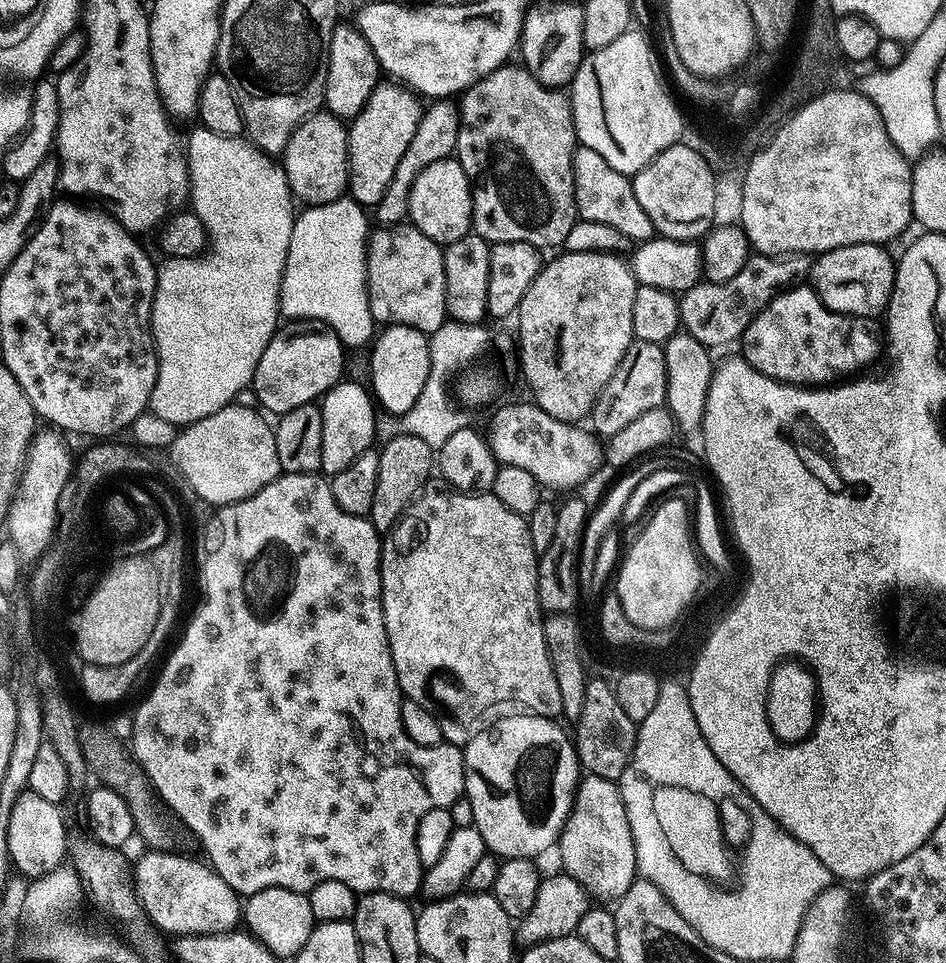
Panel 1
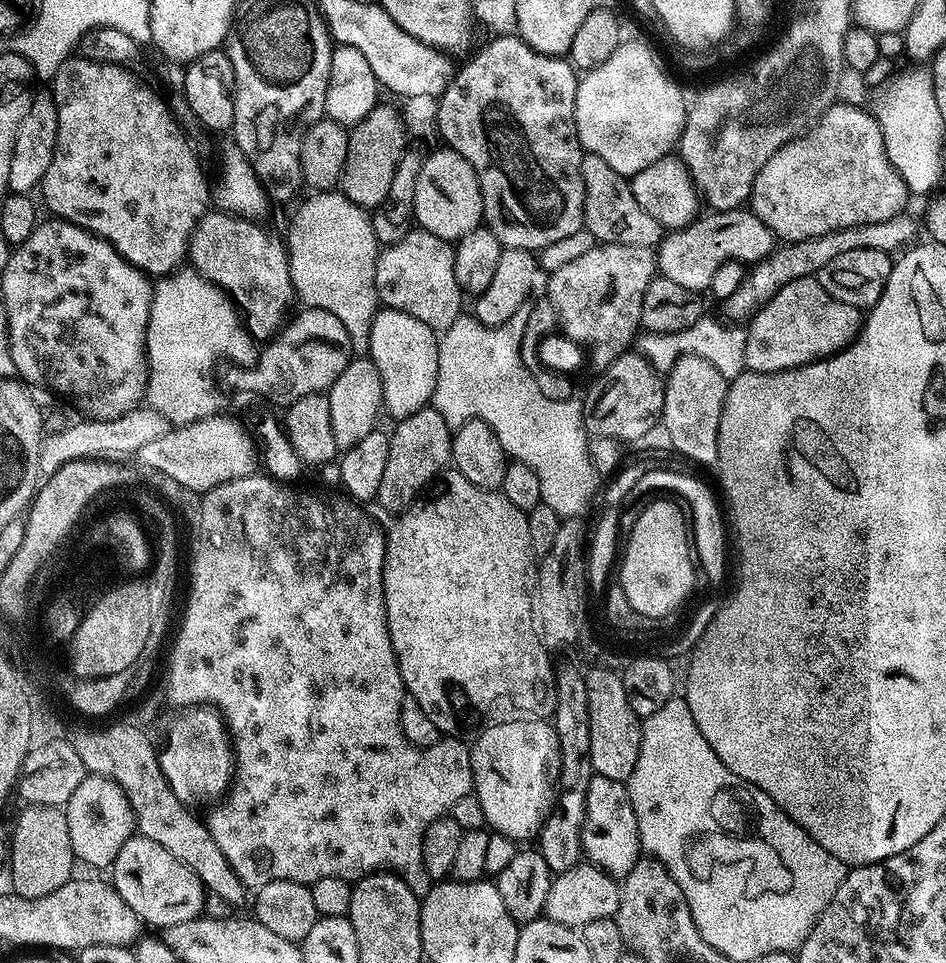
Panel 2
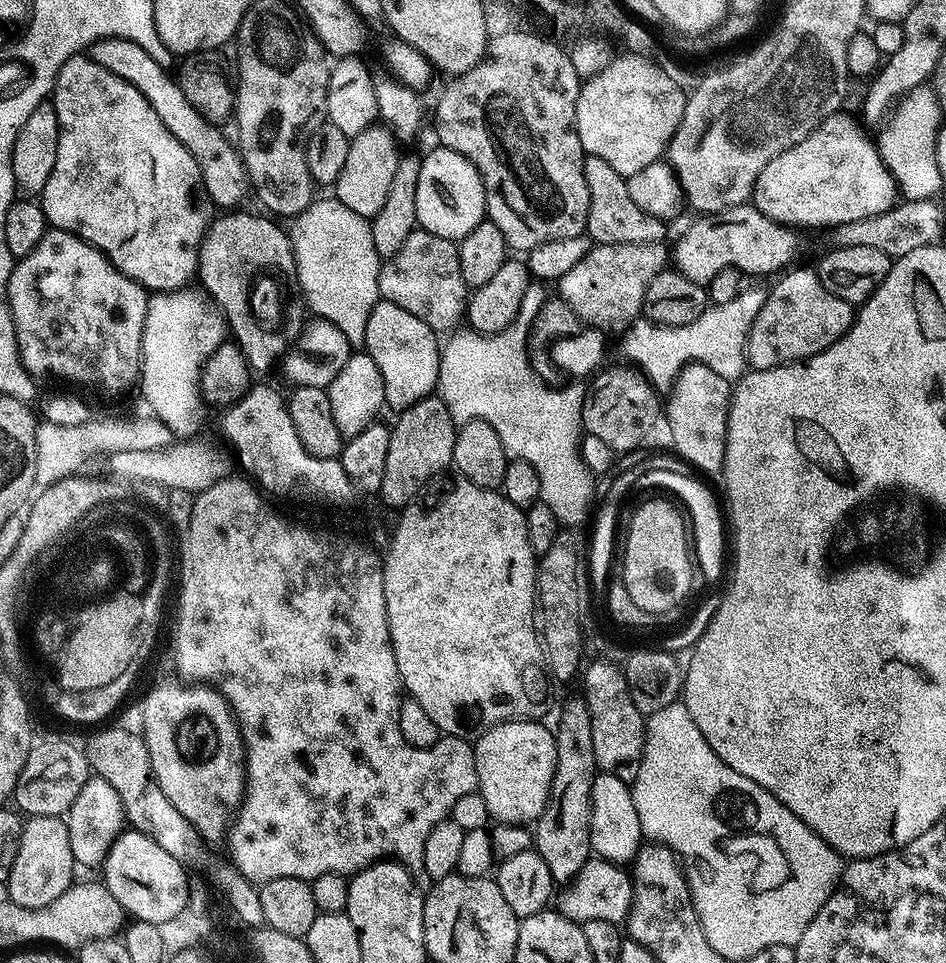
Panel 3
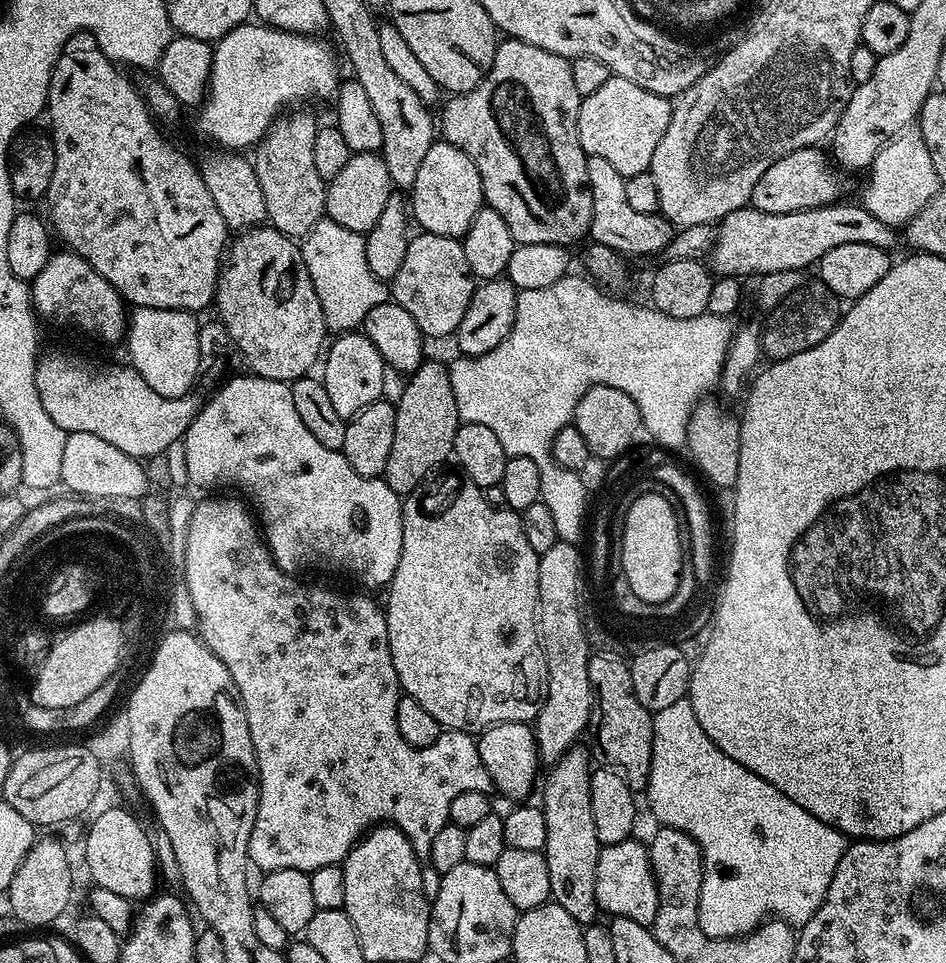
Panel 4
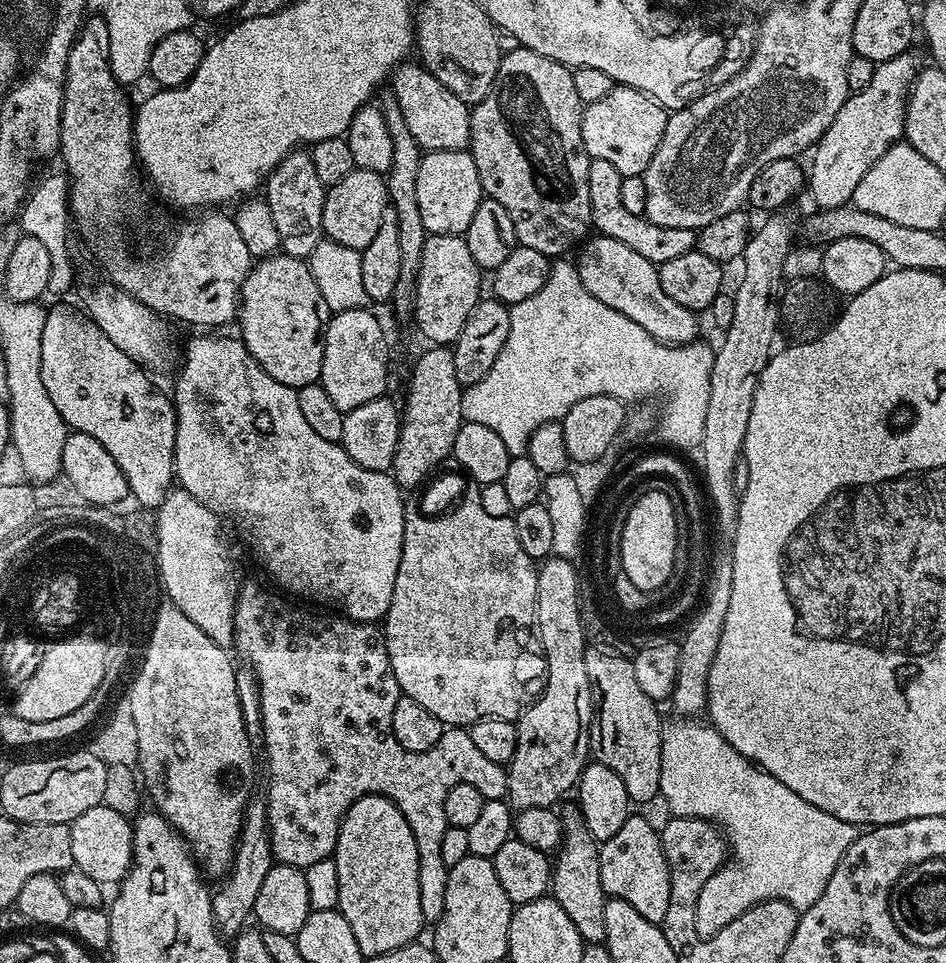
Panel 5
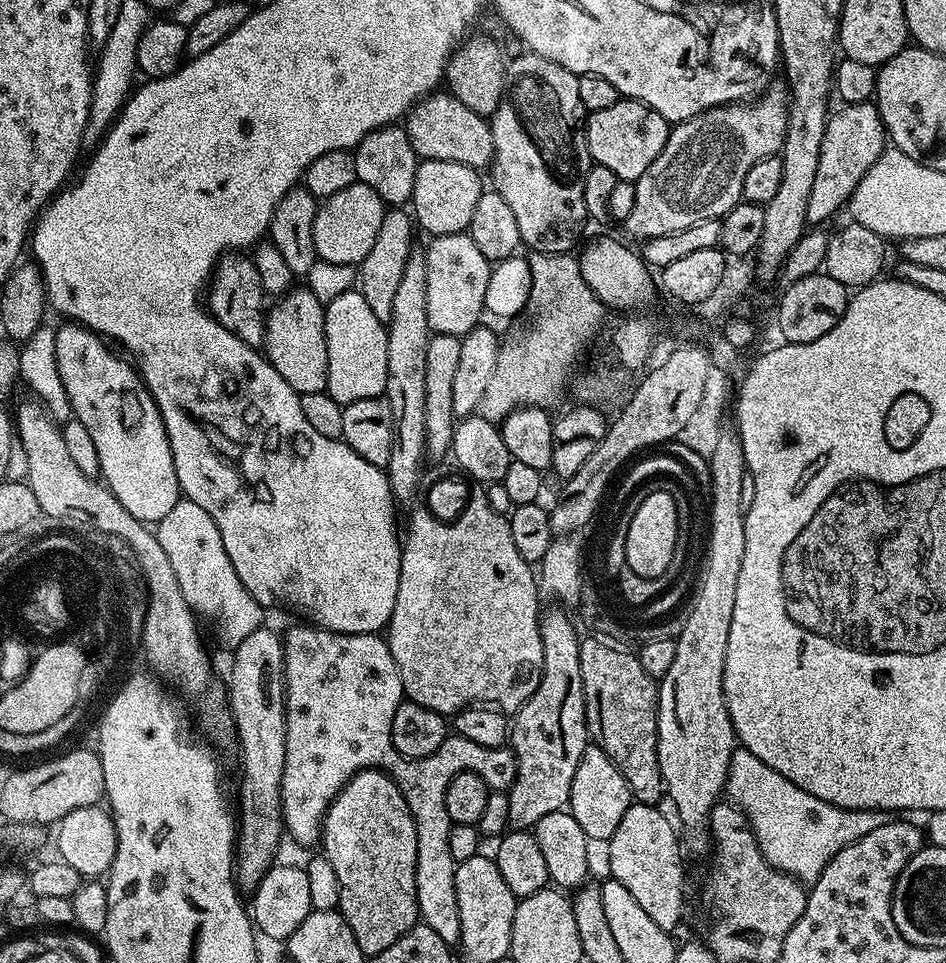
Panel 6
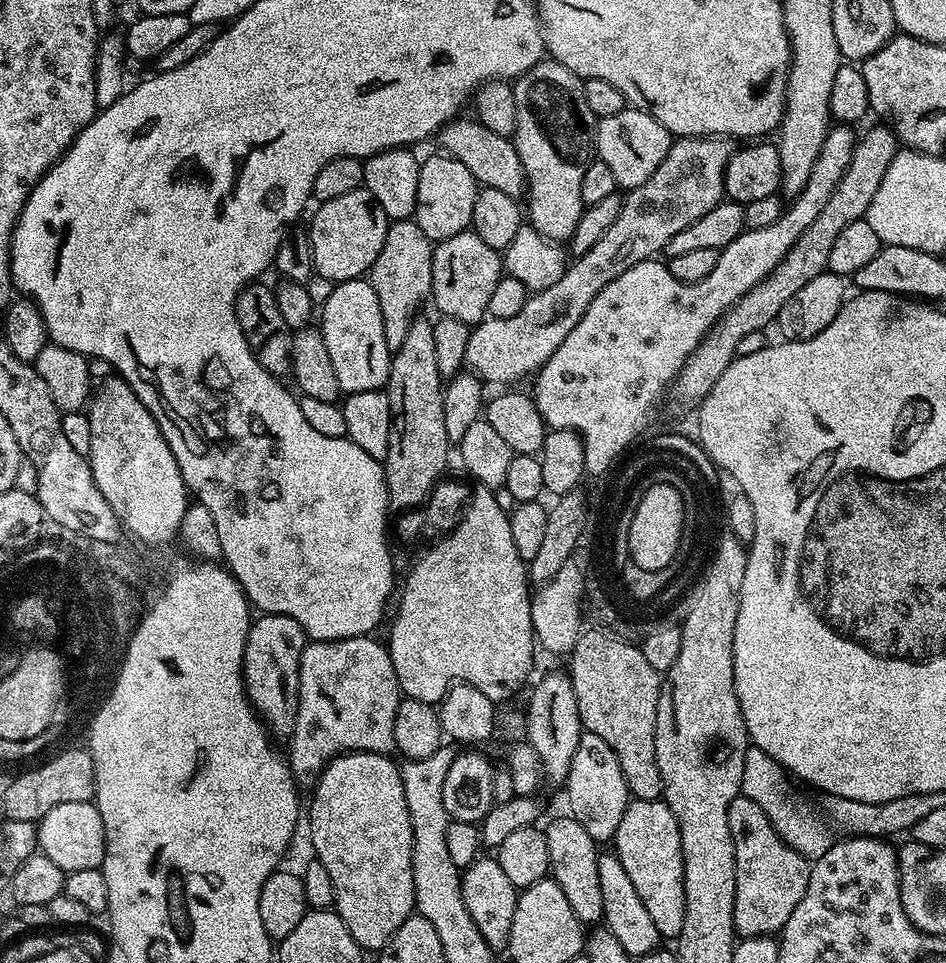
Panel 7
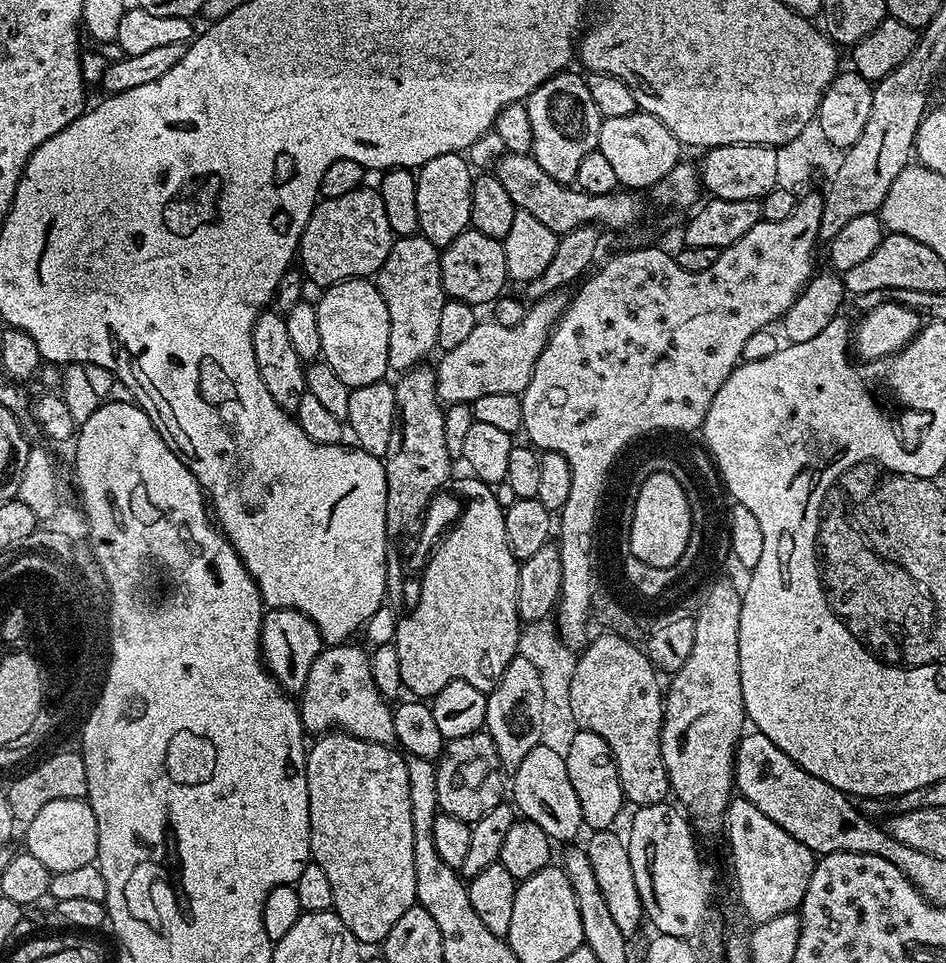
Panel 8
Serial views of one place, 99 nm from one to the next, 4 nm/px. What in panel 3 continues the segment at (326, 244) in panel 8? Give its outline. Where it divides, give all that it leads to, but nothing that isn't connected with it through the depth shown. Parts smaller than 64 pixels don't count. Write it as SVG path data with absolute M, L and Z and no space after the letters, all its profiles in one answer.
M383 126L367 128L362 134L351 137L342 174L338 174L334 185L335 199L340 200L342 206L350 206L354 214L365 218L376 216L386 203L386 193L390 191L390 182L394 170L398 170L401 155L396 138Z

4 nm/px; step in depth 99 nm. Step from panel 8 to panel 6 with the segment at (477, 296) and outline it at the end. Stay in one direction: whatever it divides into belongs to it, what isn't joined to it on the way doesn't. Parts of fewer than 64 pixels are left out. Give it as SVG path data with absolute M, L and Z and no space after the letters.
M455 232L449 236L438 236L427 241L426 251L426 318L435 334L450 334L463 338L470 329L481 323L480 316L485 315L486 286L490 283L493 265L484 257L482 250L474 246L472 237L464 232Z

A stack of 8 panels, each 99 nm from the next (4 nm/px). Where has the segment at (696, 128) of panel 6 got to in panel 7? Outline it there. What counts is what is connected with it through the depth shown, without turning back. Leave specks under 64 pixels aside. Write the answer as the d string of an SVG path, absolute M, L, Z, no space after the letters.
M681 136L673 139L666 158L658 165L658 170L654 170L654 174L646 178L641 188L631 189L624 196L624 205L614 226L610 226L610 230L606 230L606 234L602 234L602 238L598 238L594 246L581 251L580 257L569 263L562 278L558 278L554 286L546 286L546 290L541 292L532 292L526 306L522 306L522 310L518 310L514 318L487 317L472 328L467 340L465 365L487 383L504 384L500 386L511 385L508 384L511 380L520 380L523 376L531 377L554 354L554 350L558 350L558 346L566 342L566 334L570 334L570 330L578 326L582 314L586 314L590 302L594 302L602 286L618 278L618 274L630 270L630 266L663 253L674 234L686 230L690 222L698 222L702 214L710 214L714 206L722 203L725 199L724 175L733 151L733 141L723 136Z

